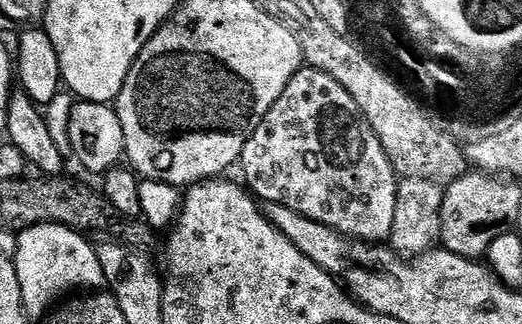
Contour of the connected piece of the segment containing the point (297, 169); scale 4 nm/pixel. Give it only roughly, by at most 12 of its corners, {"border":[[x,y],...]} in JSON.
{"border":[[303,68],[247,140],[262,203],[389,237],[397,173],[355,100]]}

